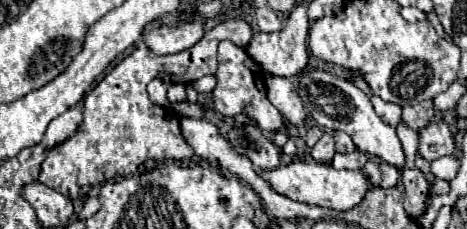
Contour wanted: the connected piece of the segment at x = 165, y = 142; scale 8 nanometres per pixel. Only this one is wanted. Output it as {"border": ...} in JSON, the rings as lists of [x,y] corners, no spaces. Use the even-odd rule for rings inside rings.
{"border":[[[228,17],[214,29],[206,31],[200,43],[188,51],[174,55],[156,55],[148,47],[140,45],[132,55],[118,63],[86,97],[82,109],[82,123],[76,133],[64,143],[48,151],[42,163],[38,181],[52,187],[54,191],[76,199],[80,187],[102,185],[112,177],[134,173],[146,159],[154,161],[190,161],[194,151],[180,133],[180,119],[177,114],[158,107],[148,99],[146,85],[152,79],[172,81],[172,83],[192,83],[204,75],[216,73],[216,47],[222,39],[236,41],[238,47],[246,47],[254,31],[242,17]]]}

